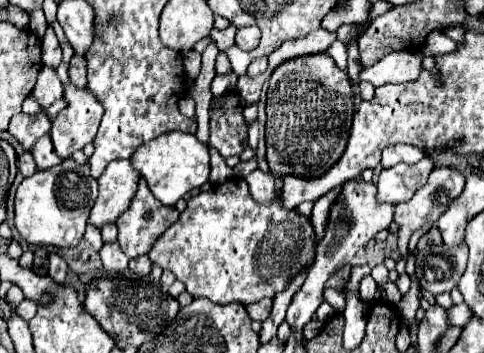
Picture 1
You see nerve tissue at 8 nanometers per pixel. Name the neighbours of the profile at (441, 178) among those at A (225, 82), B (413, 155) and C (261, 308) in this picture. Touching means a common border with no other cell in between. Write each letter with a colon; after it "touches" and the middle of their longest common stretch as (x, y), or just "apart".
A: apart
B: apart
C: apart

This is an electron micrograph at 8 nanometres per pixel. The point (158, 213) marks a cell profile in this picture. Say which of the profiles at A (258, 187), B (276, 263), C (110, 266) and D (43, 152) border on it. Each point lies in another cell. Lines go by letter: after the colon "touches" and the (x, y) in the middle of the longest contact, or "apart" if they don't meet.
A: apart
B: touches (163, 232)
C: touches (123, 250)
D: apart

